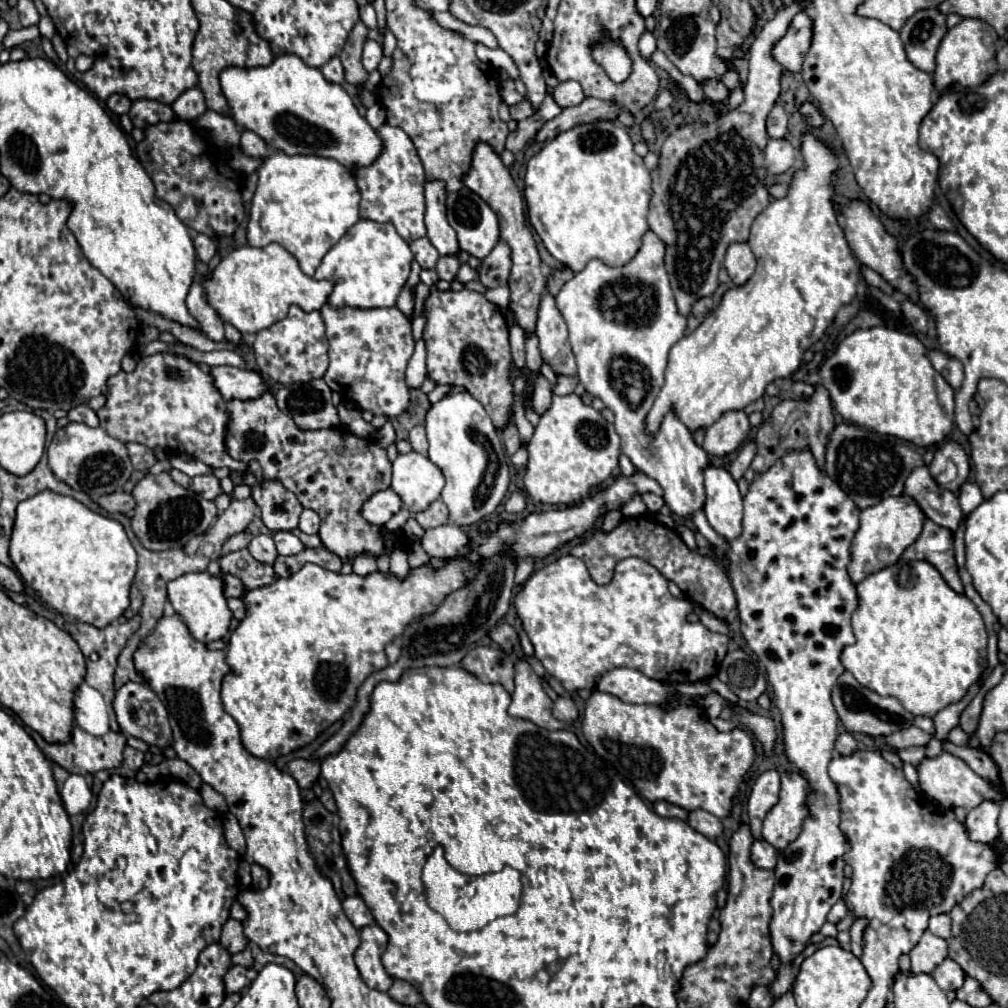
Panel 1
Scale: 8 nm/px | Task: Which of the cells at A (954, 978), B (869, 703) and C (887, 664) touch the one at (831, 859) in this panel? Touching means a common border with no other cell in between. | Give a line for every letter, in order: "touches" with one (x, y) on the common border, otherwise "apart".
A: apart
B: touches (831, 697)
C: touches (851, 629)

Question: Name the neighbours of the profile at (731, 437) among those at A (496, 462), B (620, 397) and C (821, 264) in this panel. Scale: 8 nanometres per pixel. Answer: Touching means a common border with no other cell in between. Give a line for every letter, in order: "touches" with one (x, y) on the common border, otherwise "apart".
A: apart
B: touches (704, 450)
C: touches (722, 415)

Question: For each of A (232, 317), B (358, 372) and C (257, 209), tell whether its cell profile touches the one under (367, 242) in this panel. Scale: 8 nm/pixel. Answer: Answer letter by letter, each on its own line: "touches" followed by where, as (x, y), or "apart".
A: touches (328, 281)
B: touches (359, 308)
C: touches (332, 246)

